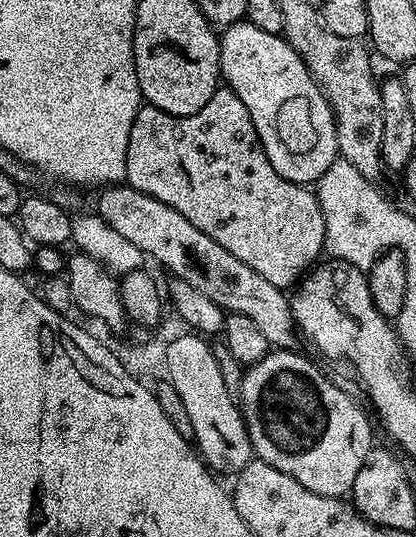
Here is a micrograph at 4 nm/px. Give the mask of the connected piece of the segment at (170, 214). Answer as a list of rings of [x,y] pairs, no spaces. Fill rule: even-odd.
[[[109,185],[98,195],[101,196],[97,199],[96,214],[109,223],[119,237],[127,237],[135,249],[162,263],[172,278],[187,281],[187,285],[211,297],[211,301],[226,313],[251,317],[263,337],[267,337],[270,348],[298,346],[299,328],[293,322],[290,296],[282,288],[271,285],[271,281],[259,277],[251,265],[243,265],[235,253],[227,253],[227,249],[223,249],[219,241],[207,237],[203,229],[195,229],[179,209],[171,209],[171,205],[128,185]]]

